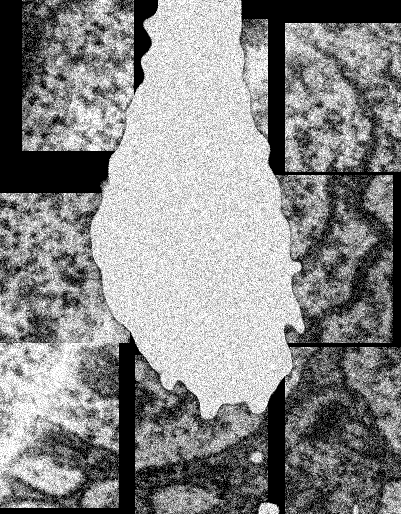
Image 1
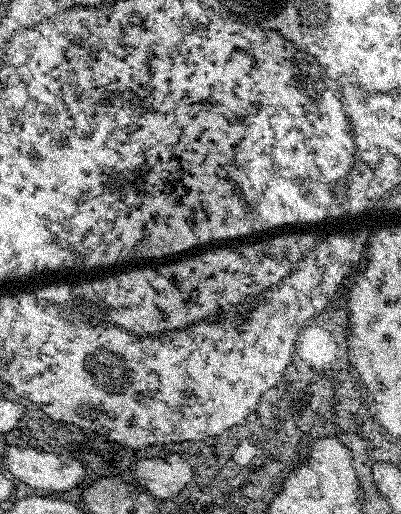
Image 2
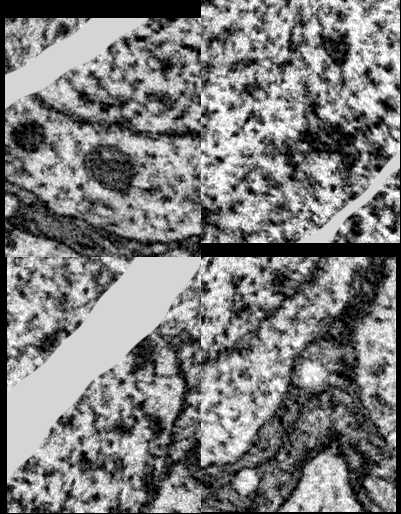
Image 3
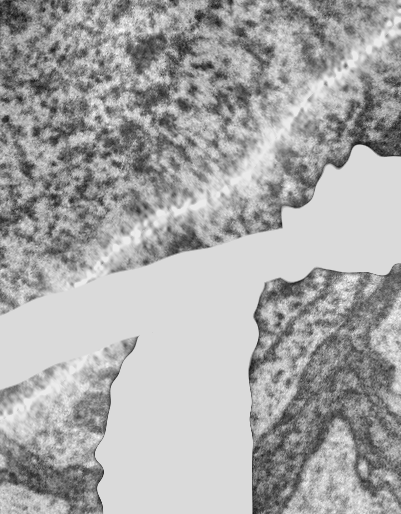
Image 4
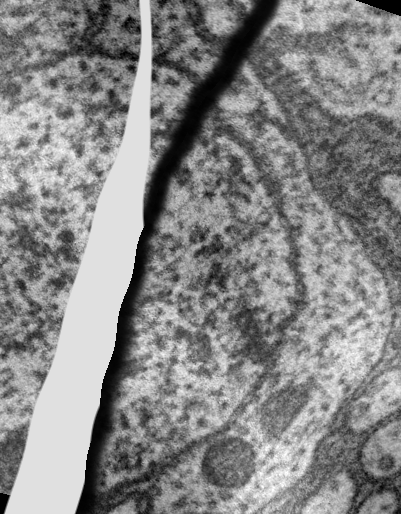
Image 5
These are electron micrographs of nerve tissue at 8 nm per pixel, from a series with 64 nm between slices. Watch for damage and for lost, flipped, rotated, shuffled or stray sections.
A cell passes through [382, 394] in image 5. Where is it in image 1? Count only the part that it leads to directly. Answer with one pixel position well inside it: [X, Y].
[176, 505]

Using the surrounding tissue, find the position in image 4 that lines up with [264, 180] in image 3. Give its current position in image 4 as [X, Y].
[64, 188]

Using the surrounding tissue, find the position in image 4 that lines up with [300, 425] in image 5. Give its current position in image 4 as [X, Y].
[87, 439]

